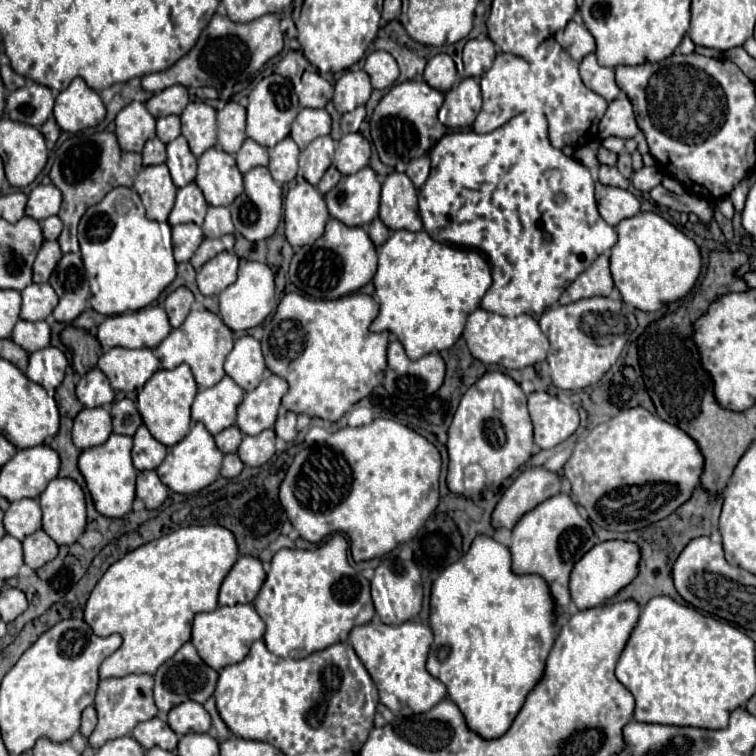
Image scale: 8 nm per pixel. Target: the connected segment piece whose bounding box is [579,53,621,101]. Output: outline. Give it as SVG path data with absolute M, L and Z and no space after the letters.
M589 53L581 61L579 73L581 73L581 81L585 83L585 87L601 95L605 101L613 101L621 91L615 83L615 71L609 67L601 67L593 53Z

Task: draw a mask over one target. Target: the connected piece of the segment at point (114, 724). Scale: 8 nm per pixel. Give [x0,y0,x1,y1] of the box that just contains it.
[89,675,157,749]

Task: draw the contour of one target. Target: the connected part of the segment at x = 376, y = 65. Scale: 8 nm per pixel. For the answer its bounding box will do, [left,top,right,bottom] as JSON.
[365,51,399,89]

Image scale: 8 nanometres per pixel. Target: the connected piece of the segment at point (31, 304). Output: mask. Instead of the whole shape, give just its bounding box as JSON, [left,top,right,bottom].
[21,283,57,321]

